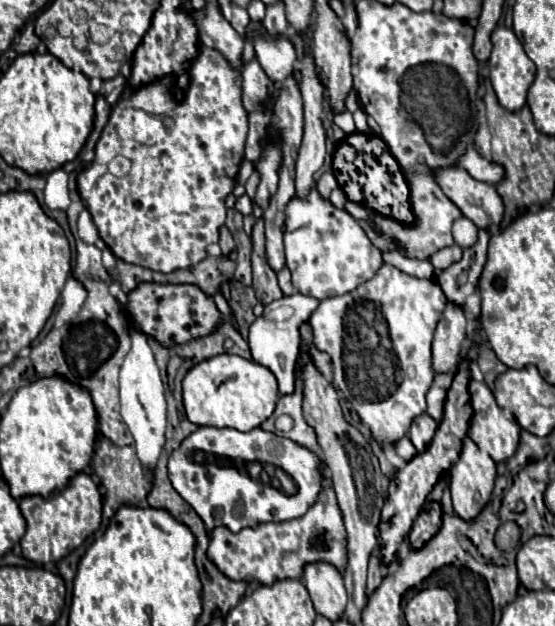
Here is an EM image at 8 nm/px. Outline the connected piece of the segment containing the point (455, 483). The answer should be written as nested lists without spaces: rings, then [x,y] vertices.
[[[466,438],[464,440],[464,446],[462,446],[462,452],[460,452],[460,458],[452,464],[450,468],[450,474],[452,474],[452,484],[450,484],[450,494],[452,494],[452,506],[454,506],[454,514],[462,520],[474,520],[484,508],[486,504],[490,502],[490,494],[492,494],[492,488],[494,488],[494,480],[496,480],[496,462],[482,454],[478,450],[478,446]]]

